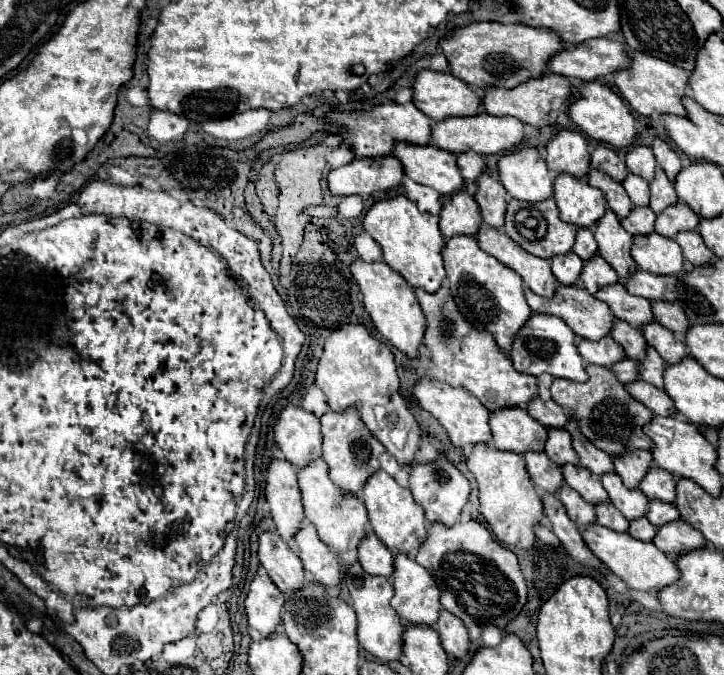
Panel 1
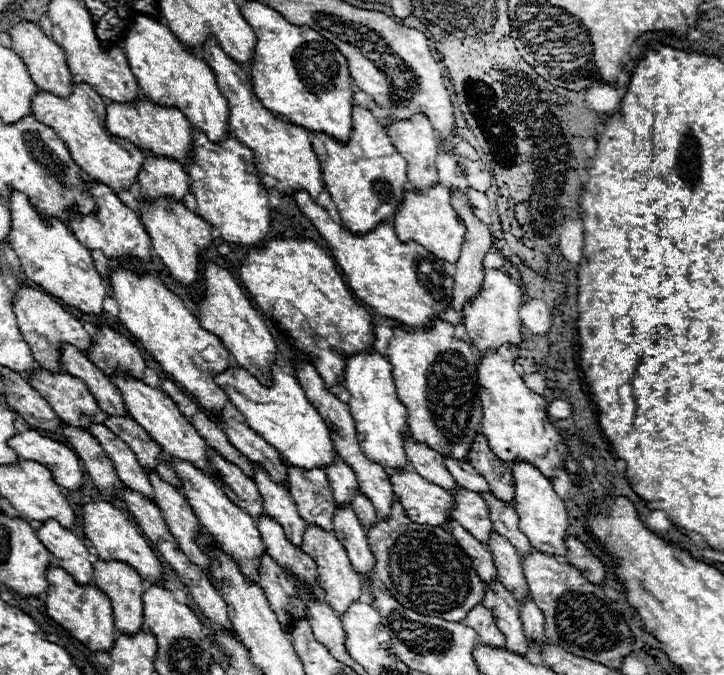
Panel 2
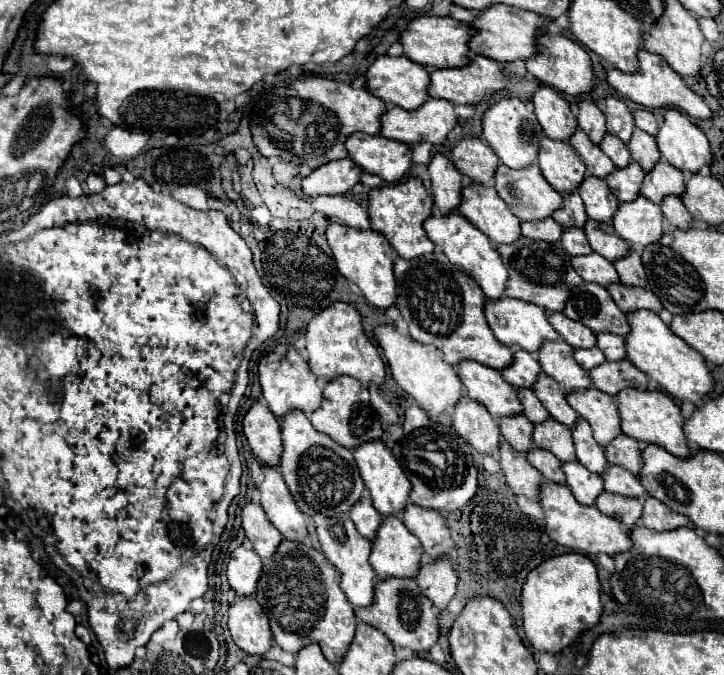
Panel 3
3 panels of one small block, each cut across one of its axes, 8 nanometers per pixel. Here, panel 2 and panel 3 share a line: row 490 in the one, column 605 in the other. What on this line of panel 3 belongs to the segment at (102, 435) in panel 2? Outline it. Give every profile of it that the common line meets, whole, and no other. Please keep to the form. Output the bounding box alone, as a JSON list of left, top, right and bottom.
[600,134,632,168]

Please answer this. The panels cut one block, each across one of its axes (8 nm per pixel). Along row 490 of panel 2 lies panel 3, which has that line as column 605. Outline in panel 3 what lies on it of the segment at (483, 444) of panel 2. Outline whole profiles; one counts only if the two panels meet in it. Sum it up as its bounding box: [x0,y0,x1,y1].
[596,492,642,530]

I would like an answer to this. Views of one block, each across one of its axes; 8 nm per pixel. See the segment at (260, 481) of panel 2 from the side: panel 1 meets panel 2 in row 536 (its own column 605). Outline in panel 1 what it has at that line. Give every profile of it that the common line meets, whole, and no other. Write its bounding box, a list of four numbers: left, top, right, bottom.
[596,282,654,328]

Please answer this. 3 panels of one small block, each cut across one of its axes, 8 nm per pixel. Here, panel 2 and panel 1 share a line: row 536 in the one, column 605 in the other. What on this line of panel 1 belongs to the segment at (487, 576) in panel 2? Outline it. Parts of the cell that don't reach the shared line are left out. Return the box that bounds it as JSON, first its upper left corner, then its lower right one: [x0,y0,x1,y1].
[566,418,614,478]

